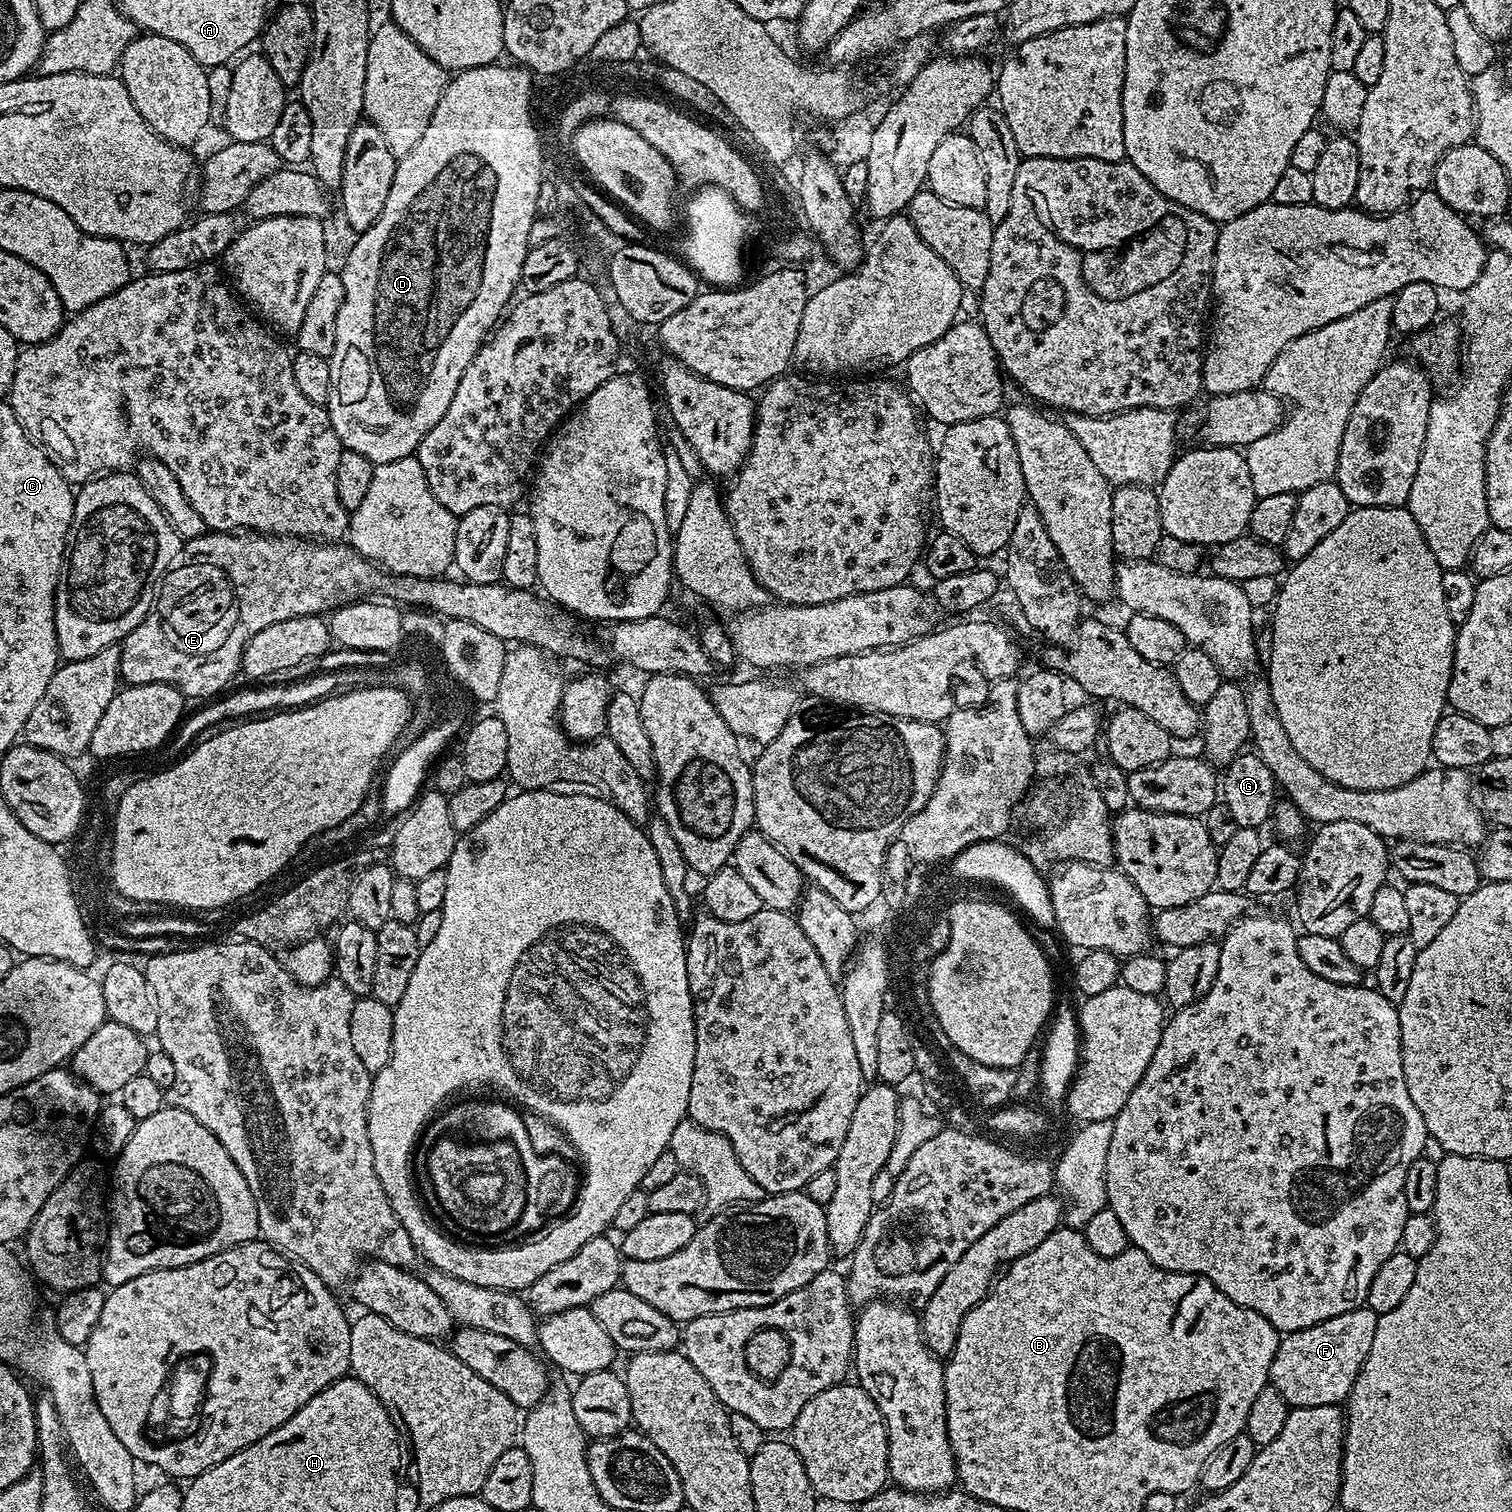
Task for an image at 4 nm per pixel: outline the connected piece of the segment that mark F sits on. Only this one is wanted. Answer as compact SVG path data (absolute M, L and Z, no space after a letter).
M1365 1306L1326 1318L1326 1322L1318 1322L1318 1326L1310 1326L1301 1332L1281 1335L1268 1375L1271 1387L1276 1388L1292 1408L1343 1405L1352 1393L1360 1367L1370 1354L1377 1326L1377 1309Z

